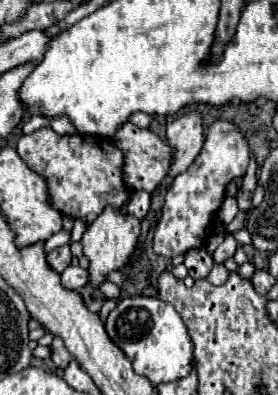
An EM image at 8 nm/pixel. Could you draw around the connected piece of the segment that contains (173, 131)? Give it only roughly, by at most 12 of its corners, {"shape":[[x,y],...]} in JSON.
{"shape":[[184,113],[166,129],[174,163],[162,181],[186,171],[204,145],[202,115]]}

